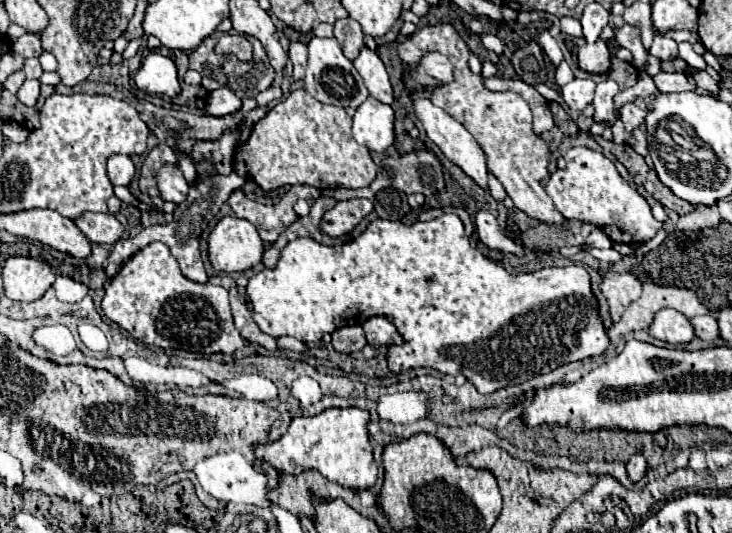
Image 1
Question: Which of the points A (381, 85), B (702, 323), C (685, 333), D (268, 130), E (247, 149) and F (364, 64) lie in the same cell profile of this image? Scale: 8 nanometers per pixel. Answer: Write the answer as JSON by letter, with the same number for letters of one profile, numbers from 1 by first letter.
{"A":1,"B":2,"C":3,"D":4,"E":4,"F":1}

